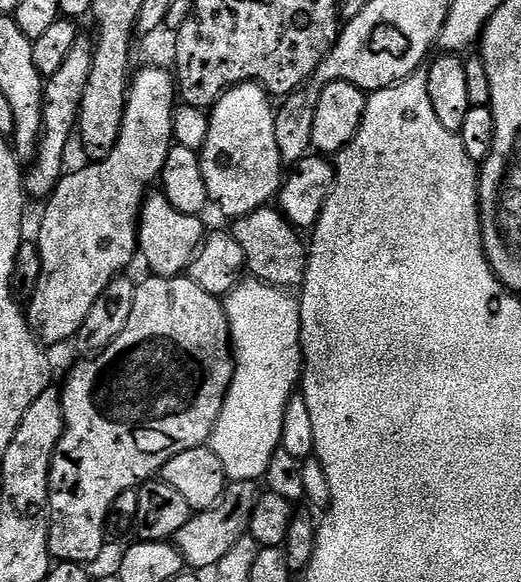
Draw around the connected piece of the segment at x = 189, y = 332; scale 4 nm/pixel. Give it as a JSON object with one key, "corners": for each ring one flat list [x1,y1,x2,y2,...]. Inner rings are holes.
{"corners":[[155,275,147,278,149,281,140,281,136,287,134,295,134,311,130,311,130,319,126,319,126,327,122,331,122,335,118,335,118,339,114,339,114,343,110,343,105,349,99,353,89,356,87,359,80,359,76,366,68,373,68,378,65,379,64,385,60,389,60,398,62,399,62,411,64,412,64,433,60,437,58,447,52,456,50,463,50,479,48,480,48,552,57,562,73,561,76,565,84,565,88,561,96,561,100,557,100,552,104,549,104,541,106,542,106,526,108,524,108,512,114,503,114,499,118,499,118,495,122,495,122,491,127,489,136,489,141,483,155,478,159,474,160,468,170,459,174,459,174,455,182,455,182,451,190,451,191,449,199,449,209,444,214,427,218,423,218,415,224,406,224,400,228,394,228,388,232,382,232,371,234,368,234,354,230,348,230,338,228,335,228,320,224,314,224,307,219,297,211,297,206,291,202,291,202,287,198,287,198,283,194,283,186,275,178,277,158,277]]}

